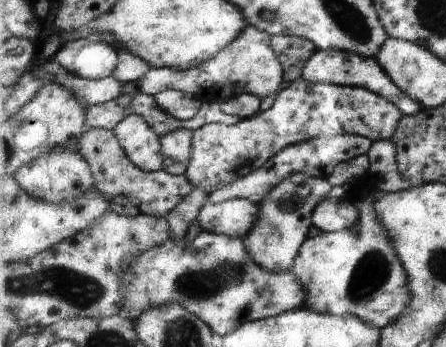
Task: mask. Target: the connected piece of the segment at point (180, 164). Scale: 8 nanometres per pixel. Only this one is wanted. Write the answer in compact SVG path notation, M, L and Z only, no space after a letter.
M180 128L161 138L164 171L177 176L187 172L193 152L194 132L188 128Z

